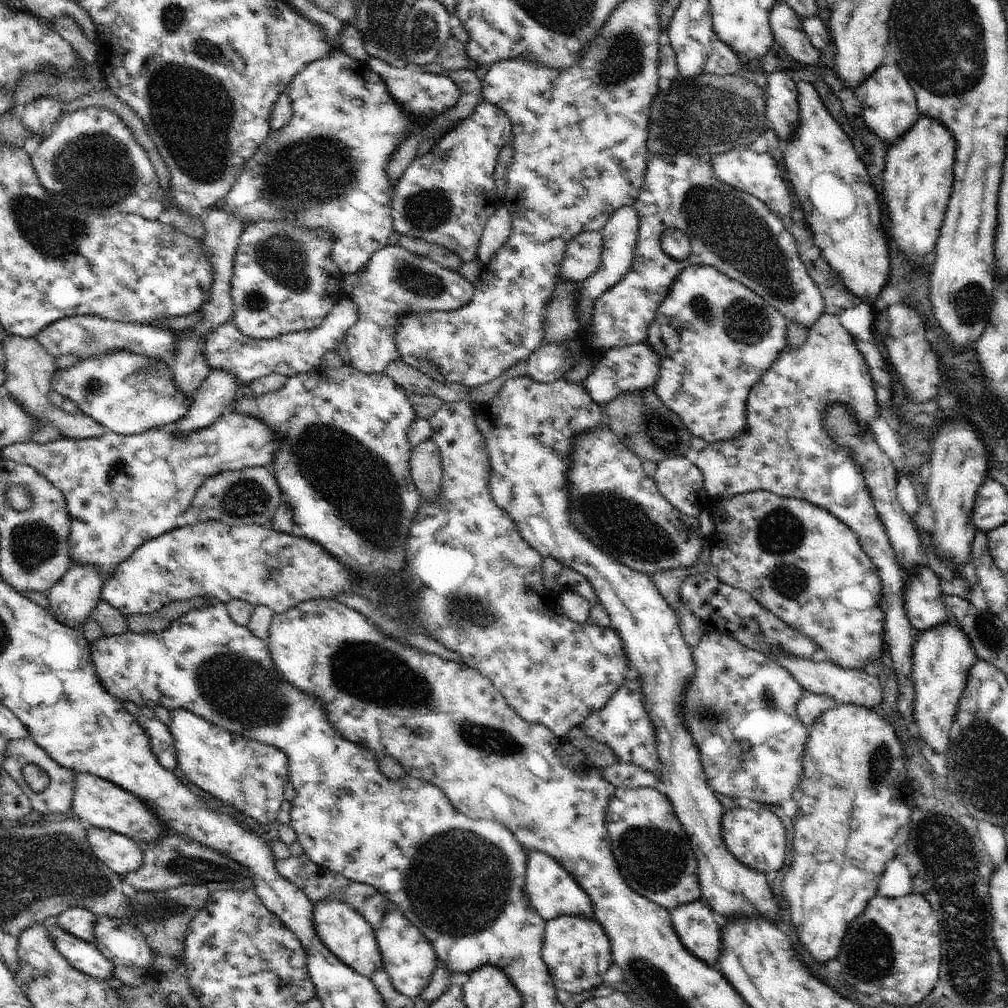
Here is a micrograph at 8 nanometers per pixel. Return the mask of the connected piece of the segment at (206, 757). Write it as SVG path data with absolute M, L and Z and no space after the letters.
M186 710L171 712L167 727L176 742L178 770L190 782L260 824L270 824L277 819L285 799L285 787L290 781L288 758L282 750L232 734Z

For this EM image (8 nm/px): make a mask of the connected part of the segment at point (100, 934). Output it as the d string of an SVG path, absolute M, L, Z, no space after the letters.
M97 916L94 924L95 945L114 966L150 970L155 954L142 932L118 917Z

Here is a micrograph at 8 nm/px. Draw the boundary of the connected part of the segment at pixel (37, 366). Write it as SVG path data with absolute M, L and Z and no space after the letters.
M9 333L4 342L2 342L2 350L6 356L6 382L4 388L8 390L8 394L18 400L18 404L32 416L38 418L38 428L44 426L54 426L56 430L60 430L63 437L68 438L96 438L102 434L108 434L108 430L103 424L98 424L96 420L86 416L86 414L66 414L62 408L54 406L49 402L50 384L52 382L52 374L57 370L56 358L44 350L44 346L36 340L35 337L22 337Z

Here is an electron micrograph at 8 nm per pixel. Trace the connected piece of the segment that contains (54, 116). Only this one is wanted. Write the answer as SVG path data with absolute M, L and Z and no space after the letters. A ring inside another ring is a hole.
M36 98L36 100L25 105L22 111L22 124L26 132L30 132L34 139L42 142L48 136L48 128L58 120L65 107L58 98ZM45 134L45 138L42 138Z

